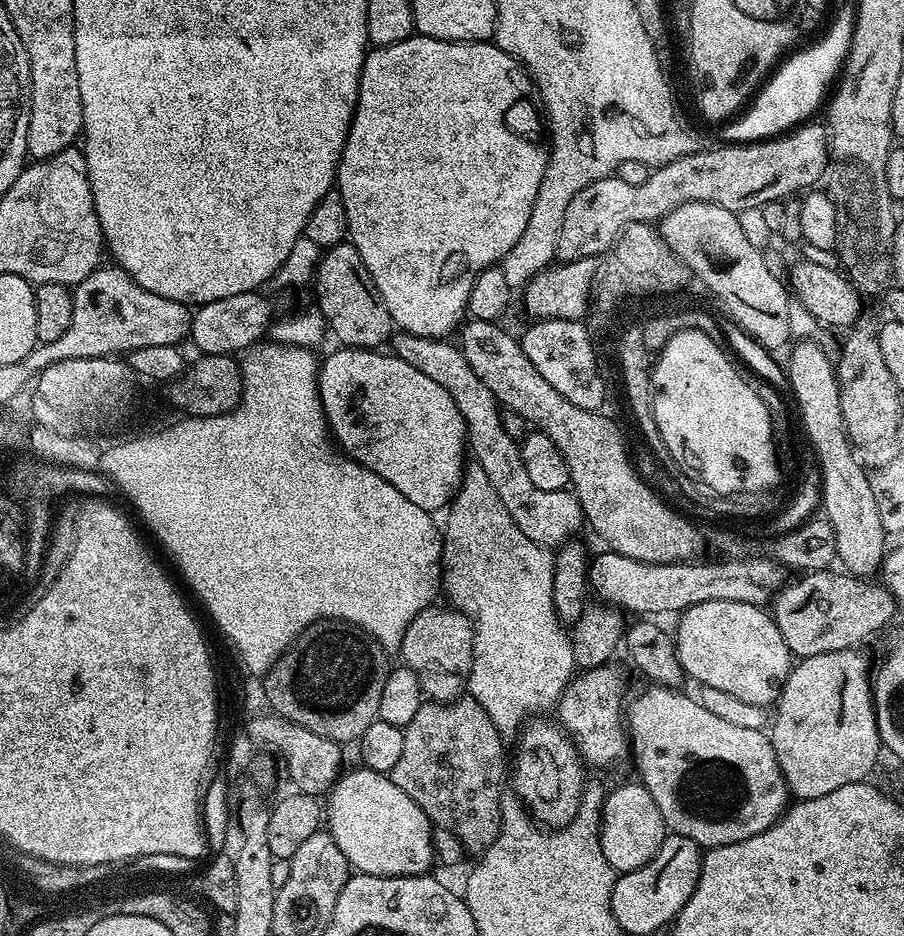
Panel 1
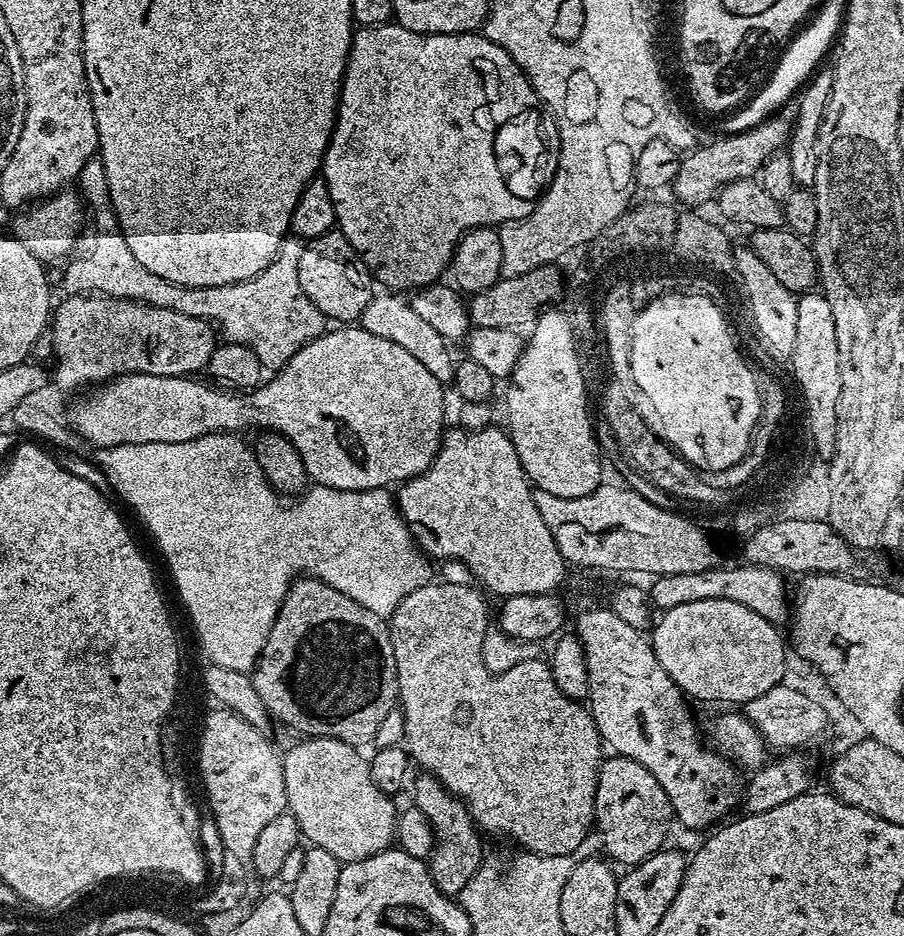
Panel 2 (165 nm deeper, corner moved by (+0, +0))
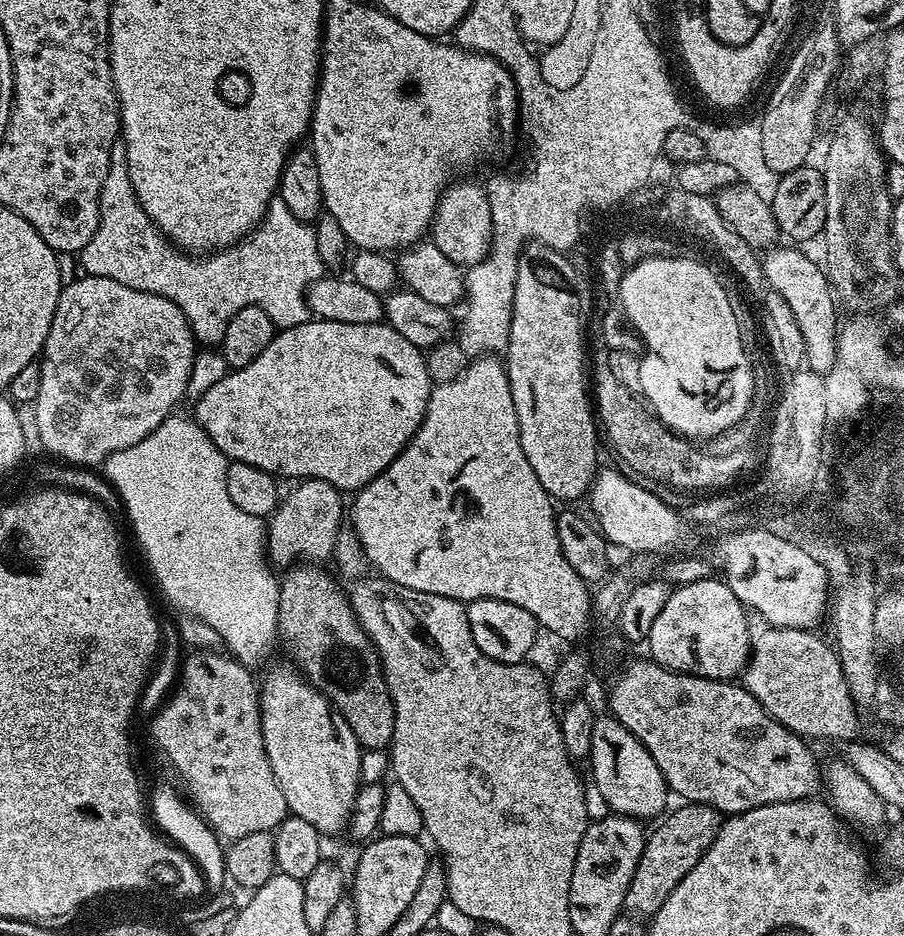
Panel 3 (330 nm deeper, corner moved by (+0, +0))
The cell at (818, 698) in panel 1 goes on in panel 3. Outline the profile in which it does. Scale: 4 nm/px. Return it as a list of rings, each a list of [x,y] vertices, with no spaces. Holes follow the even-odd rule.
[[[691,802],[679,806],[680,808],[660,823],[653,833],[647,835],[646,844],[634,870],[634,876],[630,878],[630,886],[624,899],[624,912],[633,918],[655,916],[662,902],[670,898],[674,886],[682,882],[682,878],[697,865],[702,854],[713,844],[723,824],[721,813],[715,808]]]

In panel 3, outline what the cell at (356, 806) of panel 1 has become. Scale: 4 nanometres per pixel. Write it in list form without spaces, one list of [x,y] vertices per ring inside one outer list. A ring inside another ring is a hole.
[[[285,664],[274,665],[265,674],[264,680],[262,676],[262,683],[258,688],[260,725],[266,758],[270,758],[270,770],[274,770],[274,778],[282,790],[282,798],[286,798],[286,806],[291,815],[310,822],[320,834],[343,833],[352,816],[354,798],[360,784],[360,743],[354,730],[350,730],[346,718],[342,718],[342,714],[333,708],[332,701],[327,700],[313,684],[308,683],[299,671]]]

